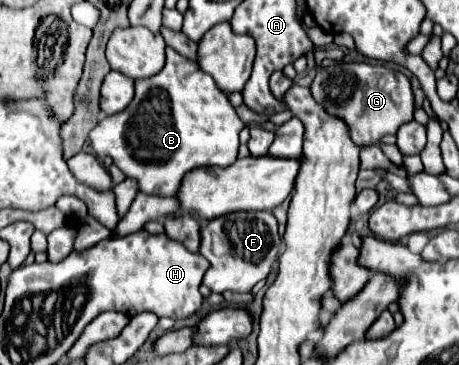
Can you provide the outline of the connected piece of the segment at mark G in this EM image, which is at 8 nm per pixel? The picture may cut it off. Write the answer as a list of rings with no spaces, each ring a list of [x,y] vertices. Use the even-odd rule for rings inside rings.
[[[335,63],[331,67],[323,67],[317,71],[317,77],[311,85],[313,97],[321,103],[331,115],[341,117],[349,129],[351,139],[357,145],[381,145],[381,137],[387,133],[397,133],[397,129],[413,119],[413,91],[409,79],[401,71],[393,71],[383,65],[369,65],[369,63]]]

